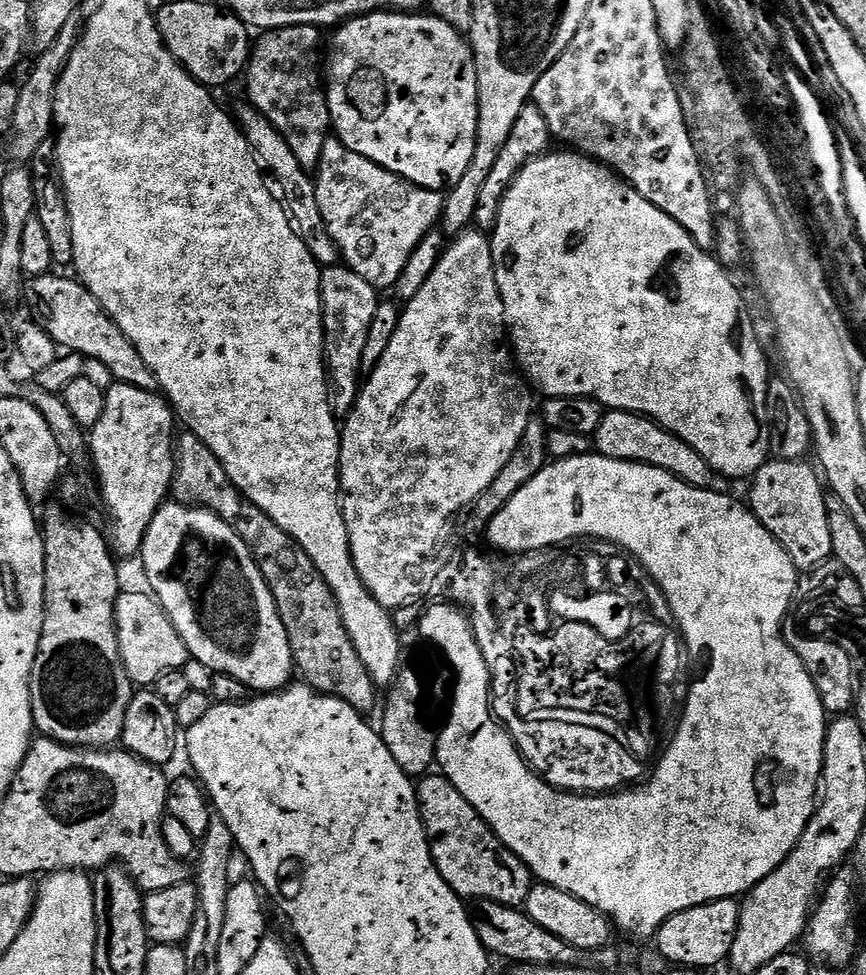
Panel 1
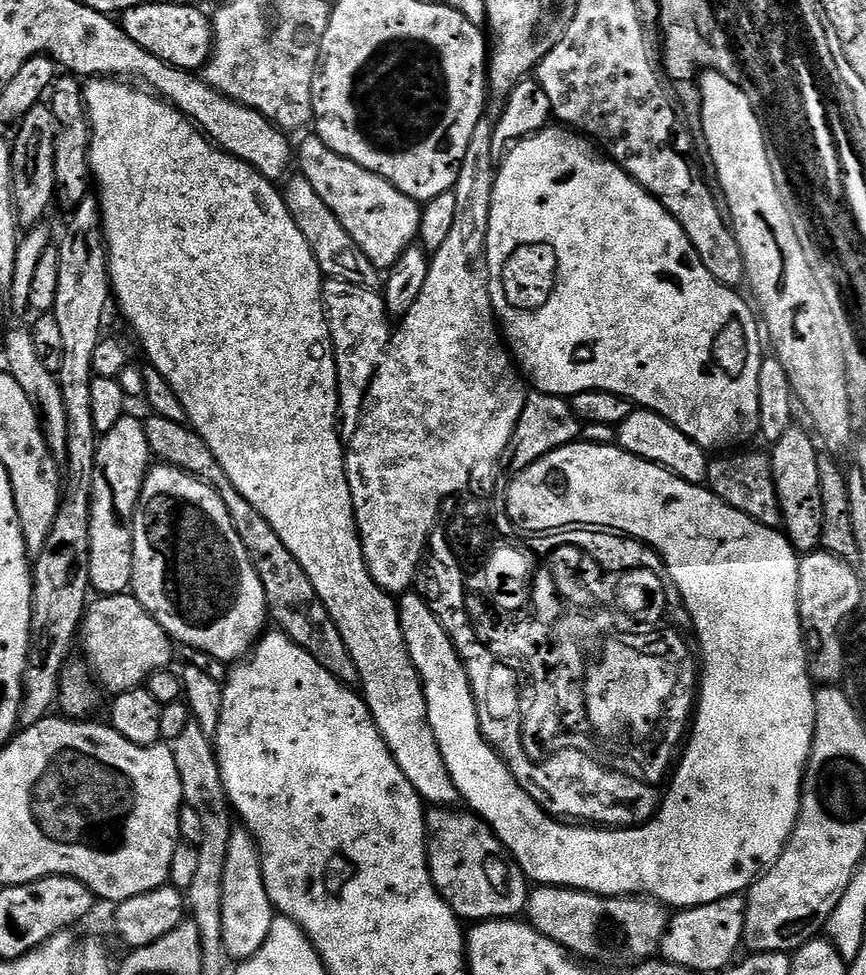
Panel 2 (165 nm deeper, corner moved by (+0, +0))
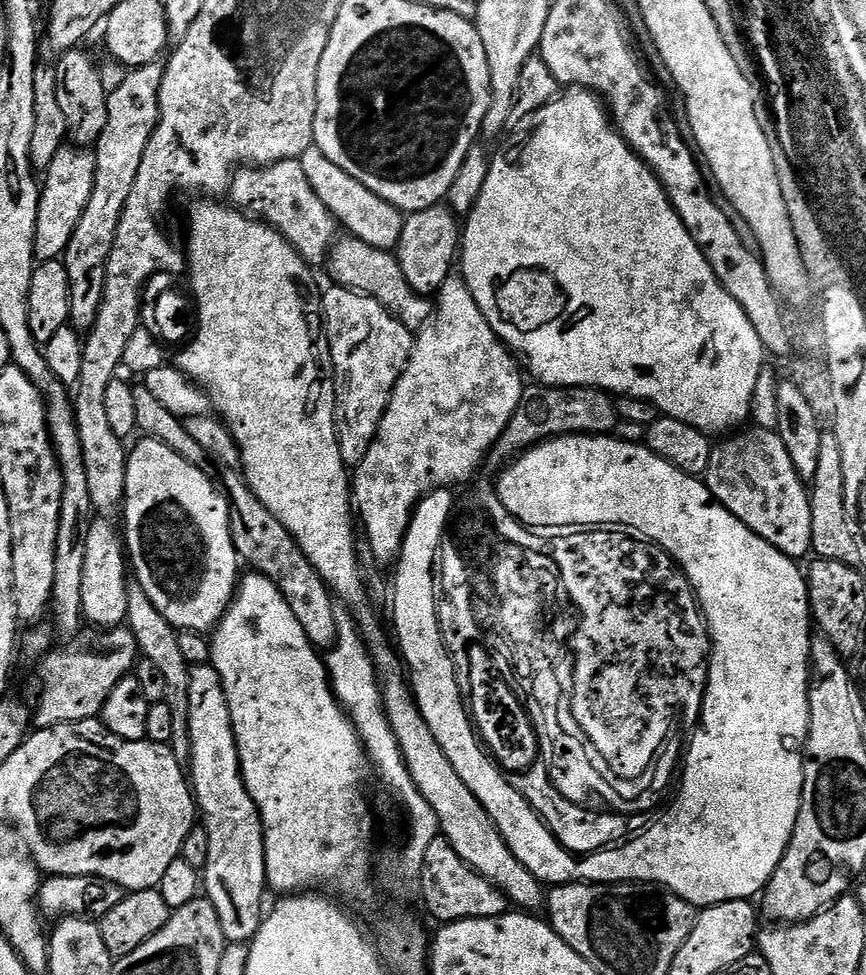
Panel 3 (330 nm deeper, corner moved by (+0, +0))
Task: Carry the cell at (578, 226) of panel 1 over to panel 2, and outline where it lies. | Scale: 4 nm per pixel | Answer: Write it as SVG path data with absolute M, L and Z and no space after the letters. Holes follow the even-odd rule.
M549 126L543 128L538 134L534 134L530 138L518 141L515 146L507 149L505 156L508 157L505 160L503 157L498 164L496 181L494 182L494 194L490 202L488 289L490 290L490 298L492 299L492 308L496 312L496 318L502 329L502 335L507 347L510 349L521 373L530 381L531 387L538 392L545 392L551 396L562 396L565 398L577 396L579 392L585 392L586 390L606 390L607 392L624 396L627 400L631 400L633 405L649 408L651 412L656 412L662 418L666 418L674 426L678 426L678 430L682 430L682 434L686 434L686 438L690 438L699 448L705 449L712 454L720 454L725 450L736 450L741 446L747 445L744 443L752 435L755 437L760 431L760 419L758 418L758 370L760 369L762 359L762 351L760 352L762 328L758 323L757 313L753 311L750 304L750 309L748 309L747 302L739 296L739 291L736 288L728 288L722 282L718 282L714 278L714 274L710 274L710 270L706 270L706 266L702 266L702 258L698 258L698 254L694 250L690 238L686 238L682 226L678 226L676 219L641 184L634 182L634 178L630 178L630 174L626 174L626 170L622 170L613 160L608 159L607 155L589 137L563 126Z

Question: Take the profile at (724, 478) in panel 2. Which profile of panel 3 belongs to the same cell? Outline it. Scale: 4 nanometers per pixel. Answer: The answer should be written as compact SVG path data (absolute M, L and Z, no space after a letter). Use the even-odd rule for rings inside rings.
M755 426L749 429L749 432L737 431L721 439L724 441L713 447L710 466L704 471L702 479L707 484L713 500L730 510L730 514L734 514L734 518L741 520L747 528L754 530L758 538L770 542L774 550L786 554L792 560L803 561L803 556L812 552L809 485L798 474L798 470L794 470L794 462L790 462L790 454L787 453L786 446L782 446L782 438L775 430Z

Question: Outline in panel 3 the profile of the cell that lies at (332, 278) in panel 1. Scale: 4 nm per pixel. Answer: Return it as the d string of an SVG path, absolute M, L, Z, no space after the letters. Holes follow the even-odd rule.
M339 286L329 287L329 292L325 291L322 296L322 315L324 318L324 335L330 346L330 358L332 359L332 378L336 381L336 433L338 434L338 446L342 450L342 458L345 465L355 466L362 462L362 458L366 458L366 450L370 450L370 446L374 442L374 438L378 434L378 426L382 422L382 418L386 414L386 406L392 397L394 386L398 382L398 378L402 374L402 370L406 366L406 362L412 353L412 342L414 339L413 329L402 326L402 322L398 322L392 317L385 308L383 308L377 300L364 296L361 292L351 292L348 288Z

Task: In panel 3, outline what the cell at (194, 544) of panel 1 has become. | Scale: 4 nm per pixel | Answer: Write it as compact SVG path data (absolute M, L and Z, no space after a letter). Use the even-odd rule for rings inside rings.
M140 438L136 445L131 445L128 453L123 512L122 532L126 537L126 555L135 583L146 590L150 602L158 606L158 614L162 614L173 628L211 633L232 604L242 576L242 564L232 541L227 496L214 487L212 479L202 474L198 466L186 462L186 458L170 450L170 446Z

